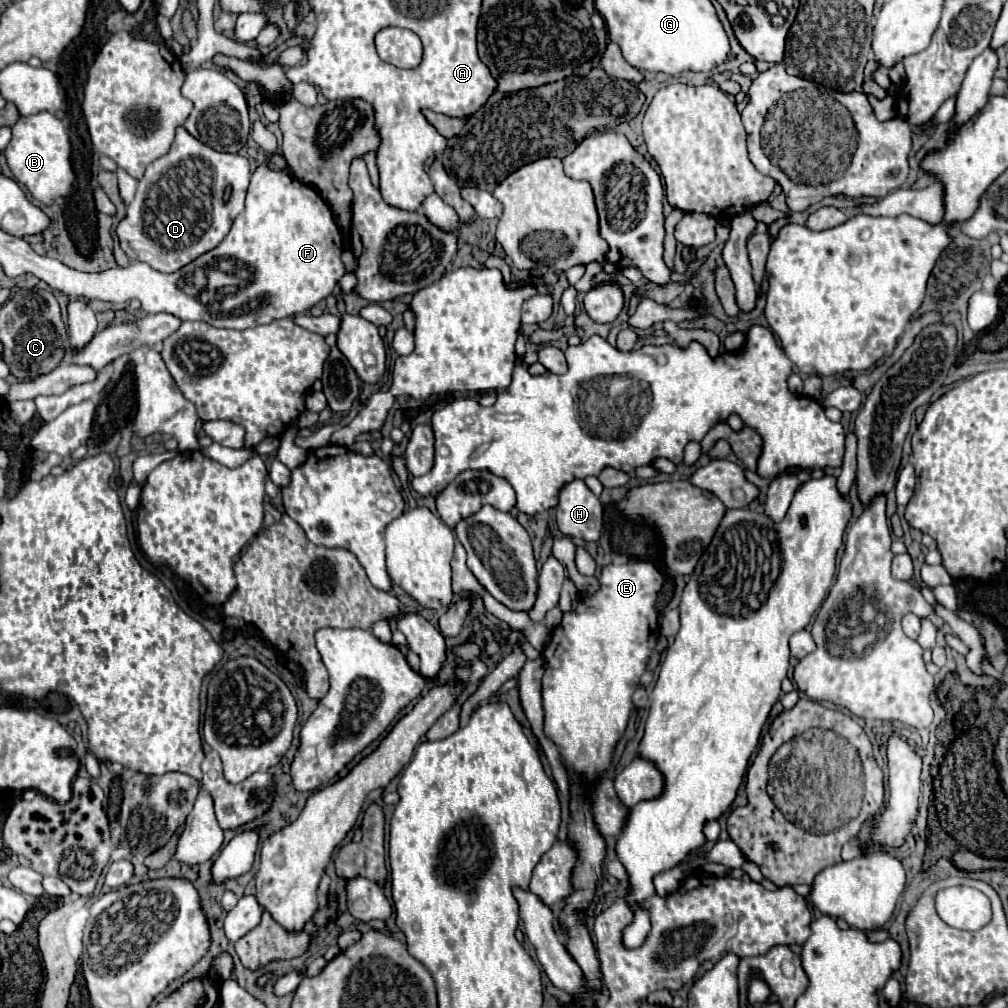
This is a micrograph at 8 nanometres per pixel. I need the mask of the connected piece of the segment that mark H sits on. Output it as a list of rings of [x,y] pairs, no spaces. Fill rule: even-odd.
[[[582,479],[566,483],[556,507],[558,529],[574,539],[596,541],[602,531],[602,503]]]

